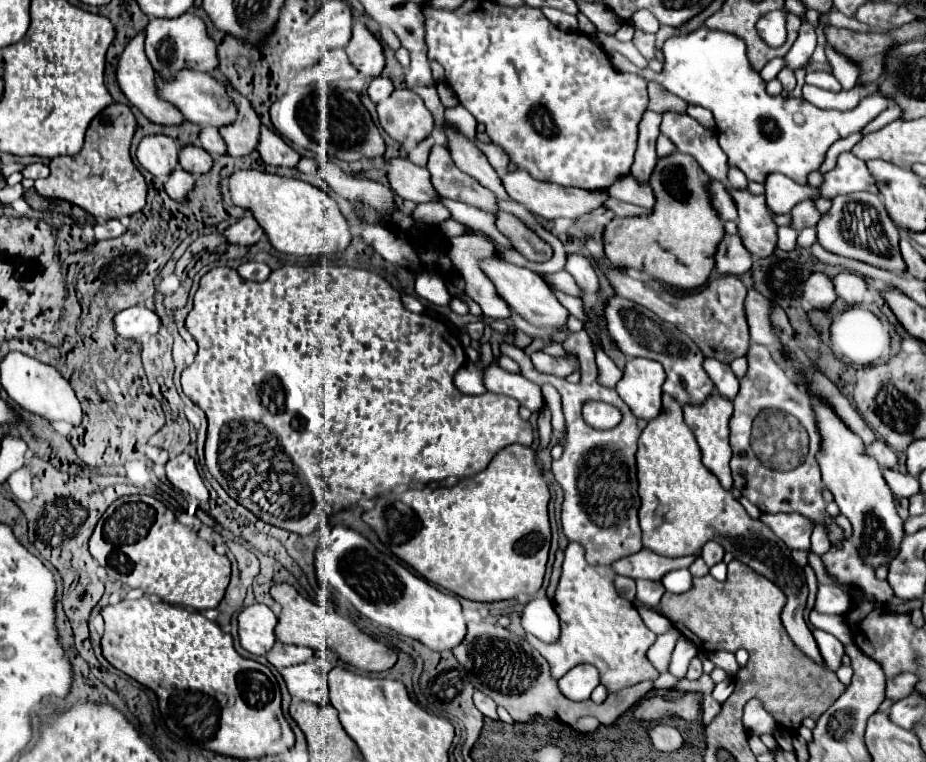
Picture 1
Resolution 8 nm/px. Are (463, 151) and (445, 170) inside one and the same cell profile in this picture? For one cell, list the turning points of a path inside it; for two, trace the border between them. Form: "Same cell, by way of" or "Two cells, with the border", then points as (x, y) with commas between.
Two cells, with the border (448, 148), (454, 164), (463, 173), (470, 175), (481, 185), (489, 189), (498, 200)

